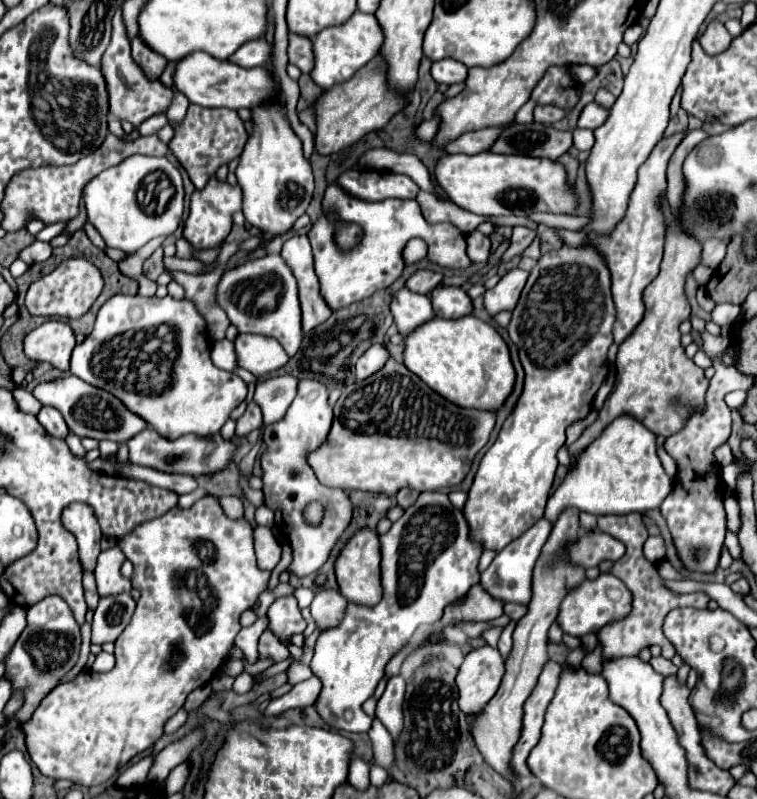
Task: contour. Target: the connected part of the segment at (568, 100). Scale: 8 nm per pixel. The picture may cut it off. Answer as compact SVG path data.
M571 63L561 67L551 67L545 77L537 83L531 93L531 99L537 105L555 105L565 111L571 111L581 99L581 83L571 73Z

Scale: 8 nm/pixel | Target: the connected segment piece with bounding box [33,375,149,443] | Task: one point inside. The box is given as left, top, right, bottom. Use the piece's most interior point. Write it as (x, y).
(90, 412)

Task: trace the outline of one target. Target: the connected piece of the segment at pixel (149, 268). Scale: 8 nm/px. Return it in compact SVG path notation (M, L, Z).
M159 247L159 249L143 263L143 273L145 273L149 279L157 279L163 271L165 271L165 265L163 265L163 249Z

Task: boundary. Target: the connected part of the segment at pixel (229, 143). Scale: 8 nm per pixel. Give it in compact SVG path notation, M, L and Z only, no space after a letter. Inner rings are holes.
M189 105L187 115L183 121L173 121L173 139L167 143L171 153L177 157L177 161L185 167L189 179L197 189L203 189L209 177L223 165L233 161L243 153L243 147L249 139L249 133L245 129L245 123L237 115L237 111L231 109L203 109L199 105Z

